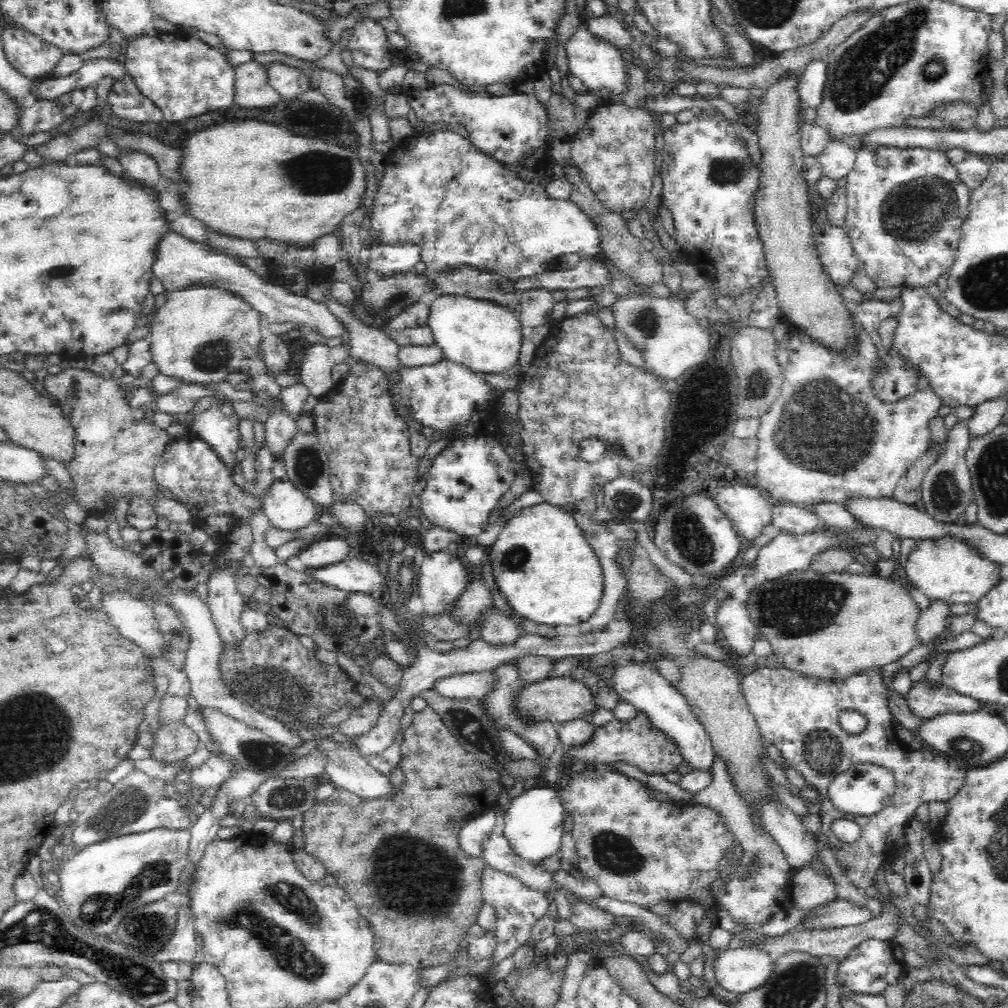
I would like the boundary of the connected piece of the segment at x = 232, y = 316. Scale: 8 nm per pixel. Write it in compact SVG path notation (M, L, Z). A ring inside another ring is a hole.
M192 286L165 292L167 301L153 316L149 351L162 376L186 384L207 385L226 380L228 374L256 376L263 372L258 348L259 313L229 292Z

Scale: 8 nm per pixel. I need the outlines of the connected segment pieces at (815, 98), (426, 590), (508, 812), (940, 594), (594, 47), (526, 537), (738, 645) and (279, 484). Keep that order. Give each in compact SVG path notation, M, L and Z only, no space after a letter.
M820 57L809 62L801 72L798 91L802 99L802 108L820 108L824 102L824 86L827 81L828 61Z
M447 551L425 552L416 568L416 586L428 613L442 613L442 606L451 601L467 583L465 561Z
M543 783L528 785L501 815L503 833L518 855L537 864L540 859L560 853L560 840L564 836L567 815L558 786Z
M944 533L938 538L918 540L905 565L909 580L931 602L939 600L949 610L950 618L969 614L973 604L1002 578L1002 565L985 557L980 545L956 533Z
M582 22L574 30L574 34L564 44L564 50L566 50L569 74L578 77L584 85L602 95L626 92L627 76L621 53L614 45L608 44L594 34L586 22Z
M552 503L521 508L488 549L492 572L508 604L522 617L548 626L588 622L603 595L599 558L572 514Z
M733 598L726 599L720 604L716 618L717 628L725 640L726 649L736 658L746 658L754 653L758 634L742 603Z
M287 479L275 481L260 501L269 526L294 533L306 528L317 516L317 507Z

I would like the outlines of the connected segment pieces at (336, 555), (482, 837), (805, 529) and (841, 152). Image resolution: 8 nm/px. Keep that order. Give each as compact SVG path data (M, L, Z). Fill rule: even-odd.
M333 533L328 540L312 544L298 555L303 570L320 570L342 562L347 556L347 541L341 533Z
M492 810L467 821L460 830L460 846L466 854L483 857L484 842L490 838L498 817L499 815Z
M773 503L773 514L771 524L781 534L790 536L808 536L820 529L816 512L802 510L789 504Z
M830 142L818 156L822 177L837 182L845 178L855 164L856 150L840 142Z

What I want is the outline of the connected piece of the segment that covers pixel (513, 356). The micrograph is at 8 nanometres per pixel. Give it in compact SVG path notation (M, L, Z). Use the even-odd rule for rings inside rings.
M442 293L430 302L426 325L432 331L436 345L445 354L446 360L466 367L474 373L502 373L518 362L521 337L525 332L513 312L486 299L472 298L470 295Z

